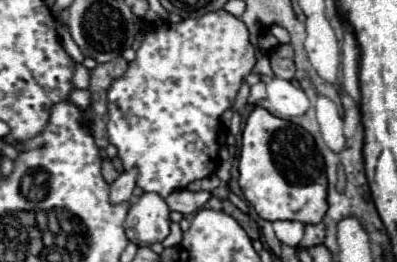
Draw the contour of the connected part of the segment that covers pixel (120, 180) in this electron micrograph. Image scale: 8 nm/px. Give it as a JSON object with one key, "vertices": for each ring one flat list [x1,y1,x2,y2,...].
{"vertices":[[137,167,123,171,113,183,111,183,111,203,123,203,129,201,133,195,133,189,137,185]]}

